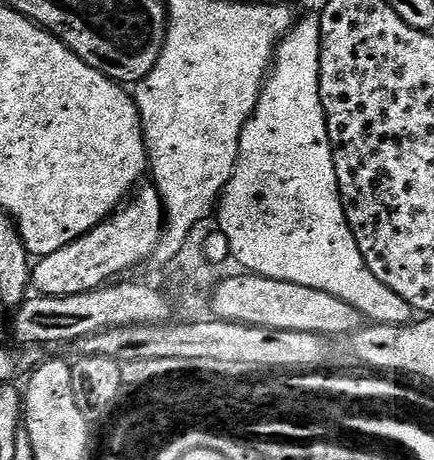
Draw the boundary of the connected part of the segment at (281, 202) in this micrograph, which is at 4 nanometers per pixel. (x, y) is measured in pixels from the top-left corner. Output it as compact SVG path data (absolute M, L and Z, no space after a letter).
M304 16L293 23L288 35L283 36L280 45L276 48L276 54L272 61L267 80L264 81L264 89L260 91L258 102L252 111L252 117L246 122L246 126L240 135L240 153L238 162L234 166L234 174L230 182L220 194L218 201L219 232L226 234L230 242L232 251L231 259L237 260L241 264L245 273L253 276L265 276L274 278L282 282L294 282L298 286L310 286L310 290L325 291L326 294L333 295L334 298L341 299L342 302L349 303L354 310L358 310L365 321L373 324L406 324L413 319L414 310L394 290L382 286L374 274L370 274L367 262L362 258L362 250L358 250L358 242L348 225L348 219L344 213L344 203L340 197L340 187L338 186L338 174L334 170L334 154L332 153L332 143L328 137L328 127L326 126L326 114L322 106L320 97L320 17Z

